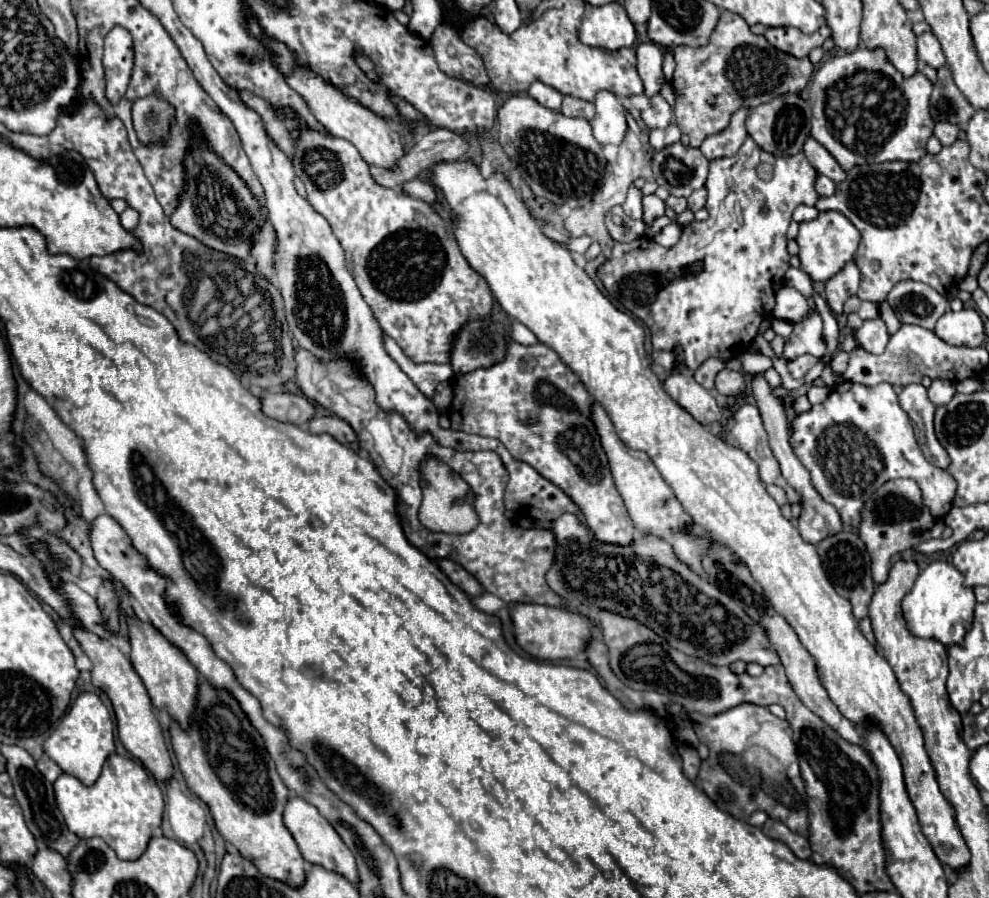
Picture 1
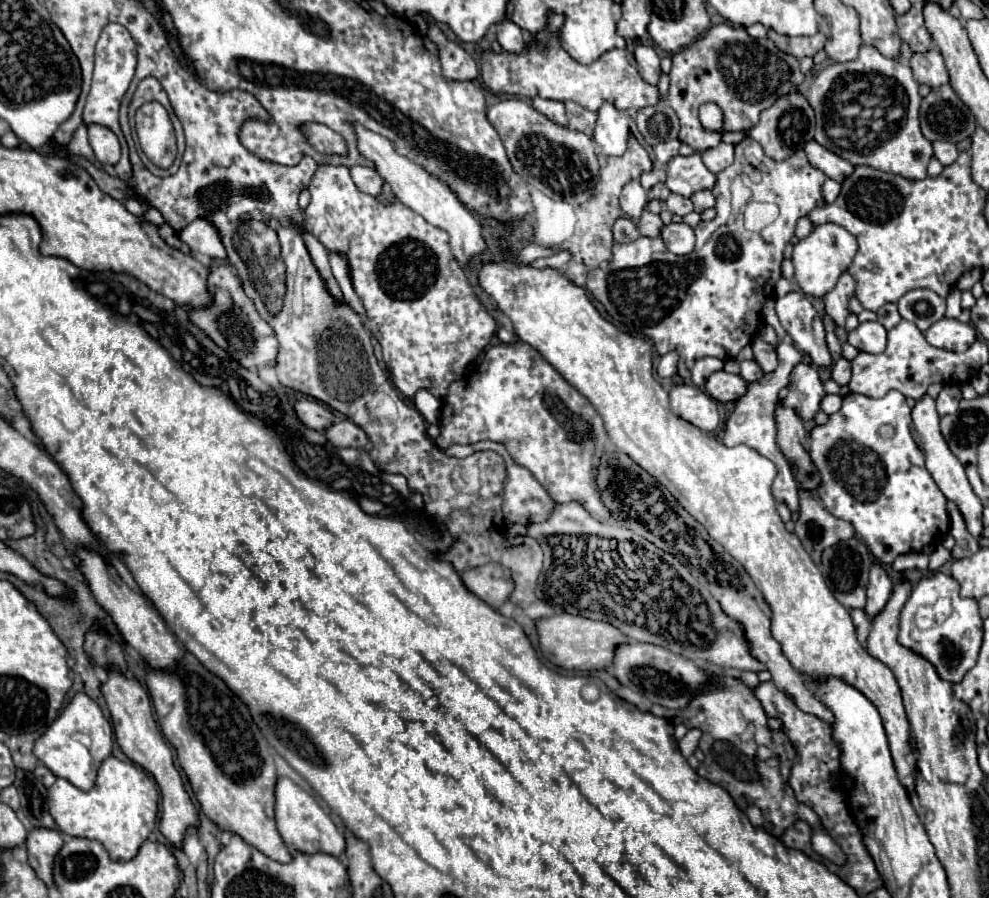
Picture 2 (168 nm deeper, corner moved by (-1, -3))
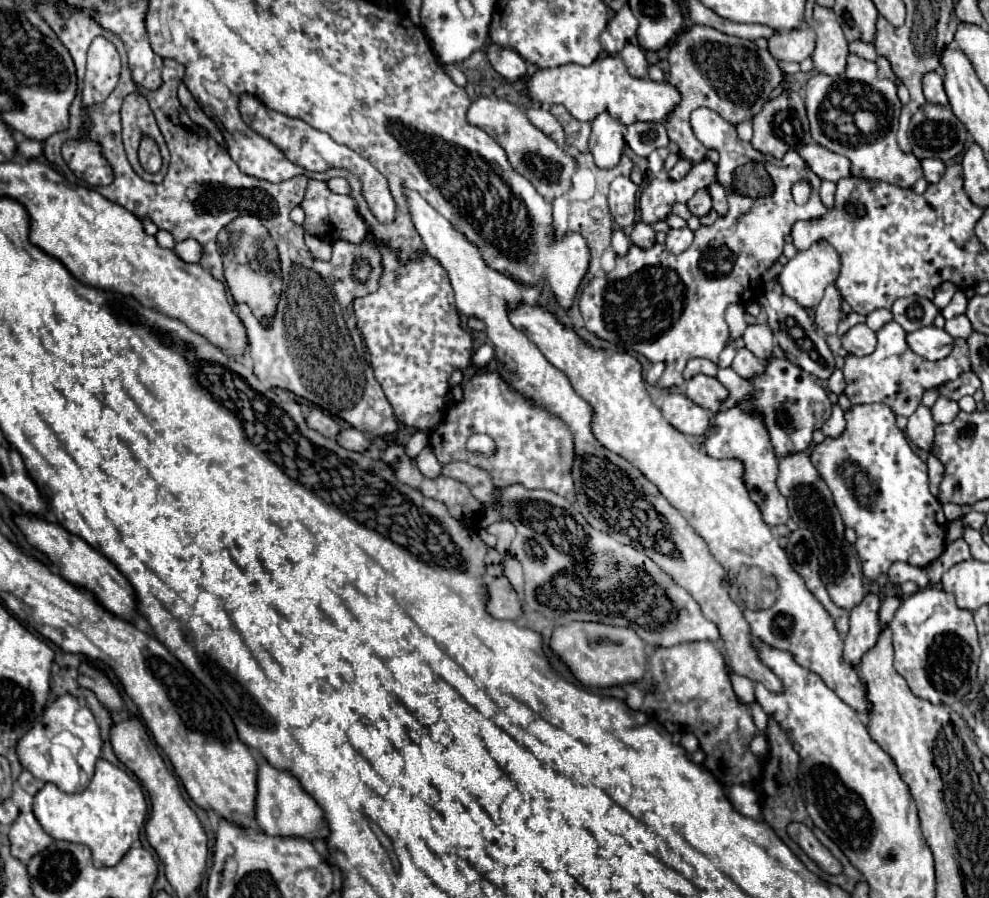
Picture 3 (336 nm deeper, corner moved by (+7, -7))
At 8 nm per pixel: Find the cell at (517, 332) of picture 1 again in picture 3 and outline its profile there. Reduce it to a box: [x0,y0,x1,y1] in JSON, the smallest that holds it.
[473,344,495,368]

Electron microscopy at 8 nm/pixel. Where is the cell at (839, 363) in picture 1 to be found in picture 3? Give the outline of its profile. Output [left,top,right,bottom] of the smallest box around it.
[827,368,845,396]

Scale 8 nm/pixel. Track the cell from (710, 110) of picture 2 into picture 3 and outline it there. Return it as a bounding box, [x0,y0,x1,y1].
[579,108,827,388]

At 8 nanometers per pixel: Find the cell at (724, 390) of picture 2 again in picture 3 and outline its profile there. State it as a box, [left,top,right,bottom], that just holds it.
[685,374,729,412]

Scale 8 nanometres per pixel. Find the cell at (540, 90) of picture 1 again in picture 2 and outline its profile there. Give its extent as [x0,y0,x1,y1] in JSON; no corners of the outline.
[533,98,567,126]

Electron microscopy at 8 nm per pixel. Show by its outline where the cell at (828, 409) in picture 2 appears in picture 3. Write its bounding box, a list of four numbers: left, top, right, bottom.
[823,404,845,436]

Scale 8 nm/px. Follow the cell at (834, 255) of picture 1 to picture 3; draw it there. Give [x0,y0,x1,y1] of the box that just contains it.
[779,240,841,308]

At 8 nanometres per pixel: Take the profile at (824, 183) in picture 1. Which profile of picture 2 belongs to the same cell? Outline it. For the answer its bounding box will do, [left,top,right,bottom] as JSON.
[823,178,841,202]

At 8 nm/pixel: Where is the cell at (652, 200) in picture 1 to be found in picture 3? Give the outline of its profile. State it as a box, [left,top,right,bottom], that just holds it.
[631,222,655,248]

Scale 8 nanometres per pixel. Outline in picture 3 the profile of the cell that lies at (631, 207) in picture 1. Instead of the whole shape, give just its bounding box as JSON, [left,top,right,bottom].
[609,176,637,228]

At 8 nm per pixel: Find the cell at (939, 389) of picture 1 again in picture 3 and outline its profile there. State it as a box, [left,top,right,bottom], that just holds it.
[931,396,959,424]

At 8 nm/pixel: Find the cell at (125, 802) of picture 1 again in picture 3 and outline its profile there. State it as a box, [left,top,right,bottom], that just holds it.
[33,760,147,866]

